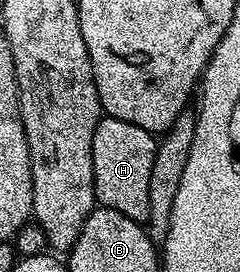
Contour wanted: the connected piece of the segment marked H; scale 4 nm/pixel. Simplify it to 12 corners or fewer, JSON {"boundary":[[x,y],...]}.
{"boundary":[[100,118],[96,204],[146,224],[157,139]]}

